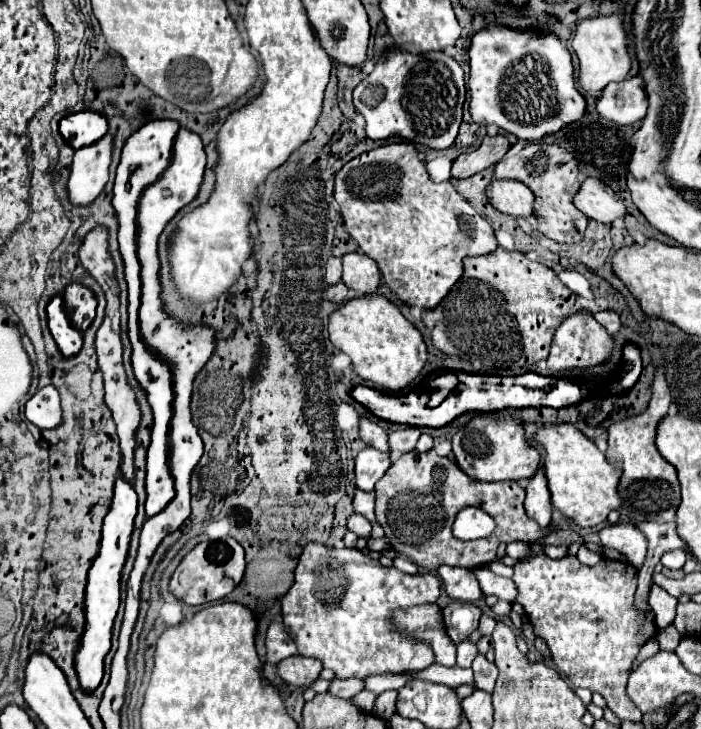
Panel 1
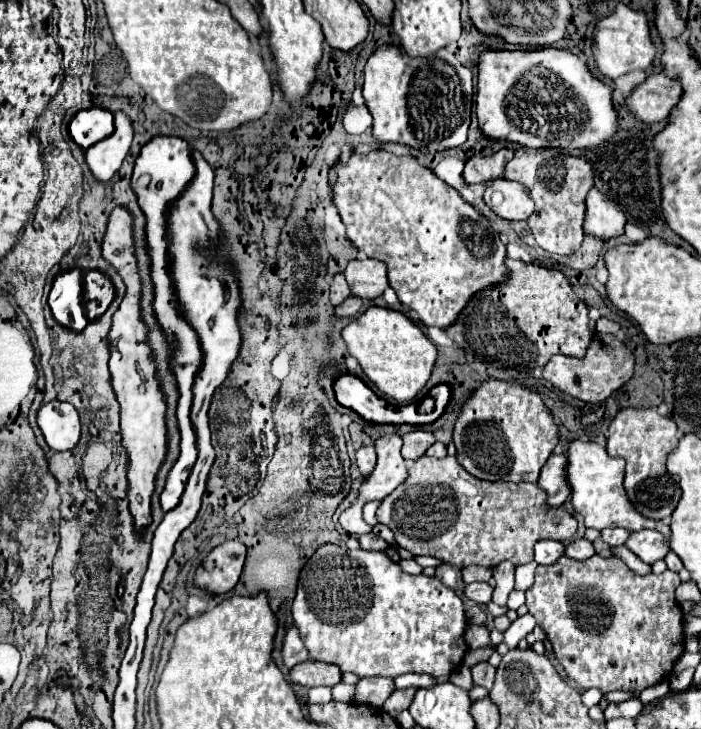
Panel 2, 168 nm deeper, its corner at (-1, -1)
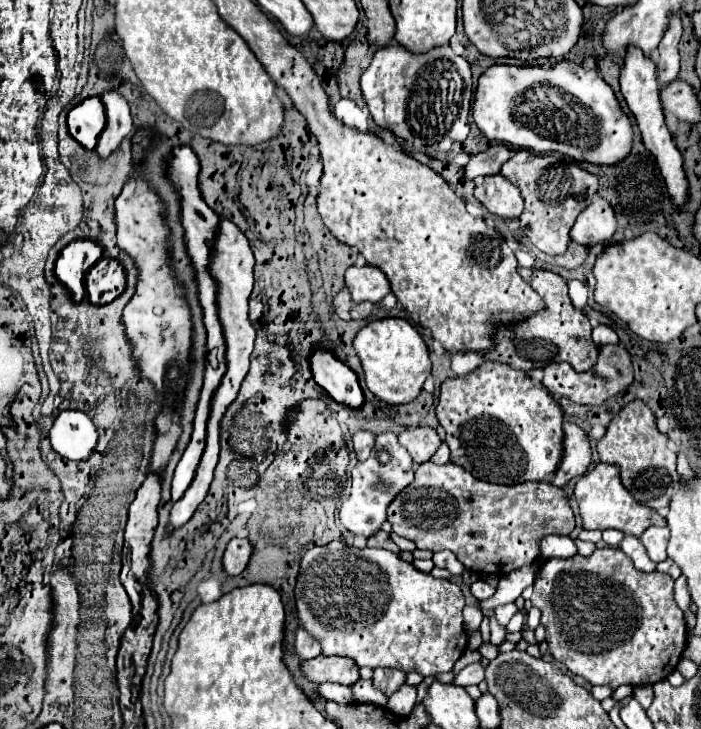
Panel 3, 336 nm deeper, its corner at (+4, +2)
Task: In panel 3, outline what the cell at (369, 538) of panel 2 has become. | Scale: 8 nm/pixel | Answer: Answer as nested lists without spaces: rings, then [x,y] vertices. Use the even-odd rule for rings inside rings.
[[[383,530],[375,532],[375,536],[369,536],[367,546],[369,546],[369,548],[385,548],[385,550],[391,550],[391,552],[399,554],[397,544],[395,544],[395,542],[389,538],[389,534],[387,534],[387,532],[383,532]]]

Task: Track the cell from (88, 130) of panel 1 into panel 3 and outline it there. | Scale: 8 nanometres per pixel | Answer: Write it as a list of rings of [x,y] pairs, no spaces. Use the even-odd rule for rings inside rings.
[[[87,98],[75,108],[69,110],[67,116],[71,136],[85,148],[93,150],[99,134],[105,128],[105,106],[101,98]]]

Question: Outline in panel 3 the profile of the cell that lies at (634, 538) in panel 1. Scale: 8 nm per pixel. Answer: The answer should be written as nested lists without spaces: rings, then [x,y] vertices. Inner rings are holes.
[[[651,526],[639,536],[641,544],[647,550],[647,556],[653,562],[663,562],[667,558],[667,542],[669,542],[669,528]]]

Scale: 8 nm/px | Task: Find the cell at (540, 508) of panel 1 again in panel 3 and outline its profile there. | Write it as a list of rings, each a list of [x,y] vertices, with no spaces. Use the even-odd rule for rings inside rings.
[[[563,424],[563,430],[563,462],[559,462],[559,468],[551,478],[551,484],[559,488],[563,488],[571,478],[581,476],[591,462],[591,448],[585,432],[575,424]]]

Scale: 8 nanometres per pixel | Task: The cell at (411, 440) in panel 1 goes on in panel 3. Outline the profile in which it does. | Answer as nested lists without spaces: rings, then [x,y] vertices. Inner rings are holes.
[[[419,426],[419,428],[409,428],[401,432],[399,444],[407,448],[415,464],[421,464],[421,462],[427,462],[433,456],[433,452],[441,446],[441,438],[433,428]]]

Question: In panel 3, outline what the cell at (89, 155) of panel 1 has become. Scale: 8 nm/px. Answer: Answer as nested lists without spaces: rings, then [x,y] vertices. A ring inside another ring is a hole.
[[[105,92],[101,96],[101,100],[105,104],[107,124],[99,136],[95,150],[101,158],[105,158],[105,156],[111,156],[111,152],[115,152],[115,148],[119,148],[119,144],[123,142],[123,138],[127,134],[131,134],[133,122],[131,122],[129,104],[123,96],[119,96],[117,92]]]

